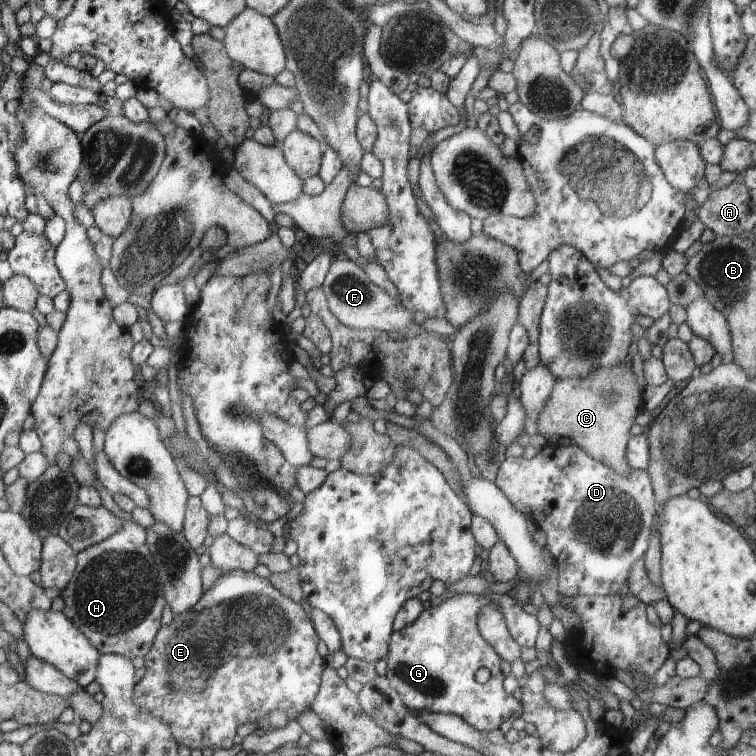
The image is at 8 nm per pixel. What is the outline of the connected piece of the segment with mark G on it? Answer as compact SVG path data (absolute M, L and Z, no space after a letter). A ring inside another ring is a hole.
M485 592L482 595L471 593L455 595L439 606L424 609L414 624L402 630L394 631L390 652L385 657L387 662L385 676L410 711L452 713L458 715L461 719L465 719L467 723L470 723L470 726L476 727L479 731L488 732L496 730L504 720L514 721L522 716L522 704L512 694L506 694L506 690L502 686L504 674L500 670L501 655L492 650L493 646L481 637L480 628L477 626L480 610L492 603L502 611L511 638L521 647L535 646L540 628L536 615L526 613L522 609L523 604L518 602L515 597L490 592ZM479 668L488 668L491 672L489 680L484 684L478 683L476 677L474 677Z

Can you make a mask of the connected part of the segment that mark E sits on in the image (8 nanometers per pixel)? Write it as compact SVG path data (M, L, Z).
M236 569L222 573L214 582L210 590L204 591L202 598L183 615L174 616L170 624L162 626L150 652L146 654L145 666L141 682L136 686L135 702L143 709L149 710L156 718L161 718L173 731L179 743L191 750L194 748L208 748L220 746L224 738L234 738L236 730L246 722L260 722L260 728L271 731L273 728L268 721L268 714L274 710L286 712L289 721L295 719L301 712L310 709L314 697L320 692L320 674L324 670L324 658L318 654L318 634L314 632L311 618L304 612L300 604L278 592L272 583L253 571Z

